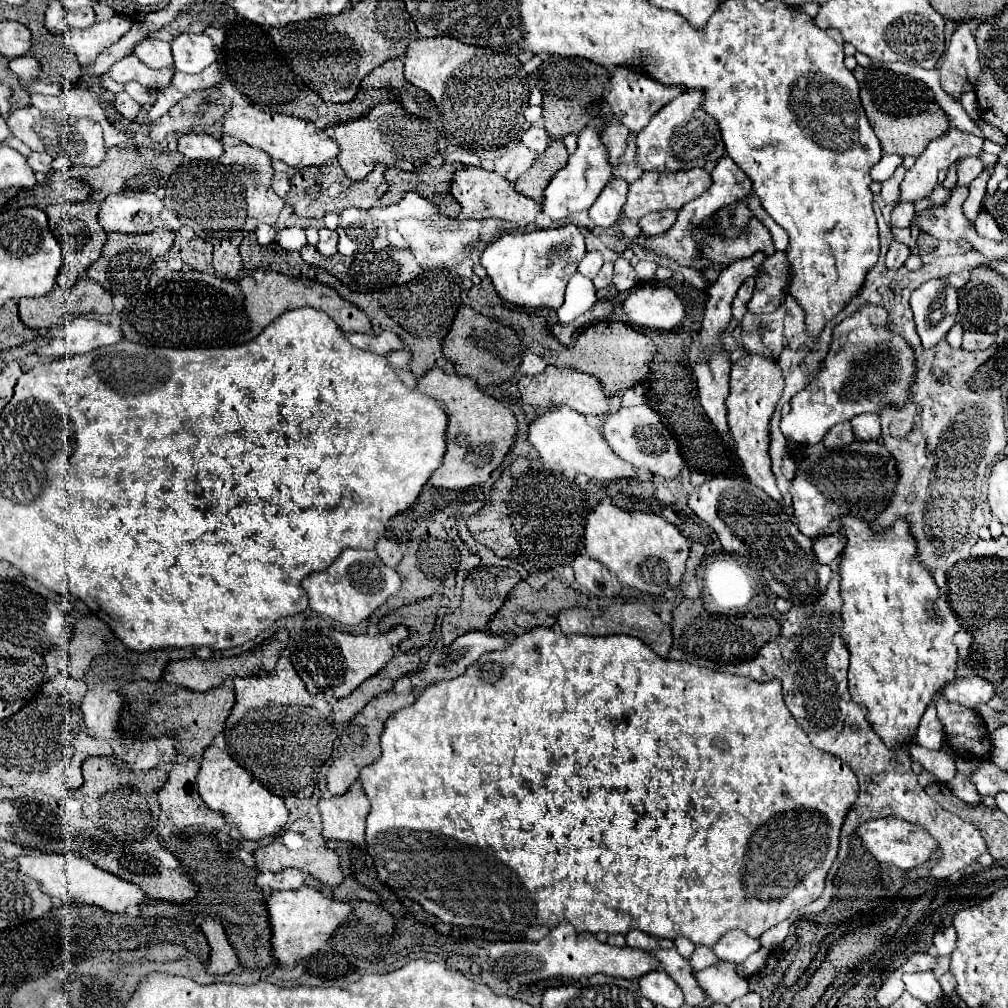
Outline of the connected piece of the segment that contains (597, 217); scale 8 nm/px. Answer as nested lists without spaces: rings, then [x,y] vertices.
[[[612,178],[604,190],[600,192],[598,200],[592,204],[590,208],[590,218],[598,224],[598,226],[612,226],[618,220],[618,214],[626,202],[626,194],[628,194],[628,184],[622,178]]]

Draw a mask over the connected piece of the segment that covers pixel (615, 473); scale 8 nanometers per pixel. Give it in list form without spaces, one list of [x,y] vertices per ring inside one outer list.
[[[552,406],[542,416],[536,416],[528,426],[528,442],[538,453],[538,464],[546,470],[564,474],[566,478],[588,474],[588,478],[604,482],[634,476],[634,468],[612,452],[600,430],[590,426],[586,416],[576,416],[576,412],[566,406]]]

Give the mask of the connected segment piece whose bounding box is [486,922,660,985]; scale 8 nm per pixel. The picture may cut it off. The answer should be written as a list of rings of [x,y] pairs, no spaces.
[[[562,922],[550,930],[550,934],[540,942],[529,941],[497,941],[488,944],[488,958],[496,956],[496,978],[498,980],[514,980],[518,984],[530,985],[546,978],[574,978],[606,974],[614,978],[640,978],[646,970],[660,970],[658,962],[644,950],[616,948],[608,944],[600,944],[594,934],[578,934],[570,922]]]

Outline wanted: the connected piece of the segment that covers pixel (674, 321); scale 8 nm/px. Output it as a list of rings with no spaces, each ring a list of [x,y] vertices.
[[[648,284],[626,298],[624,312],[628,316],[628,322],[640,322],[640,326],[648,328],[676,328],[684,318],[684,306],[680,298],[674,294],[674,290],[666,286],[648,286]]]

